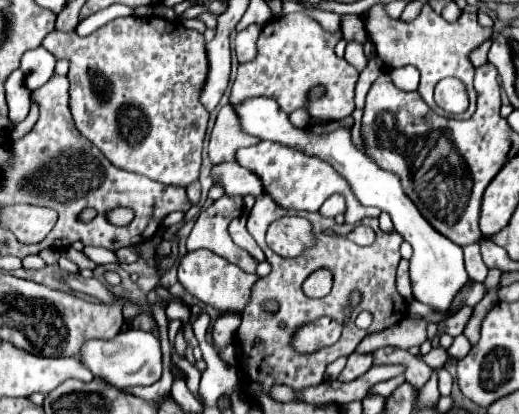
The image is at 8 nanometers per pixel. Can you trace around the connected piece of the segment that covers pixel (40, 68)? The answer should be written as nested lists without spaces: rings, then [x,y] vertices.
[[[39,45],[37,49],[31,49],[23,55],[19,68],[24,73],[25,85],[31,91],[35,91],[41,85],[45,85],[49,81],[49,77],[53,75],[55,57],[43,45]]]

